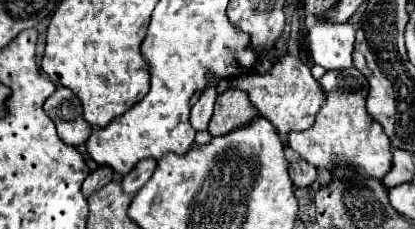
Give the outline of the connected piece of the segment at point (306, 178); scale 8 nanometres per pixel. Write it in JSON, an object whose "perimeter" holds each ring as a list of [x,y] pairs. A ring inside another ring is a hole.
{"perimeter":[[[301,159],[289,161],[289,177],[295,187],[311,187],[311,183],[315,181],[315,173],[317,171],[307,161]]]}

